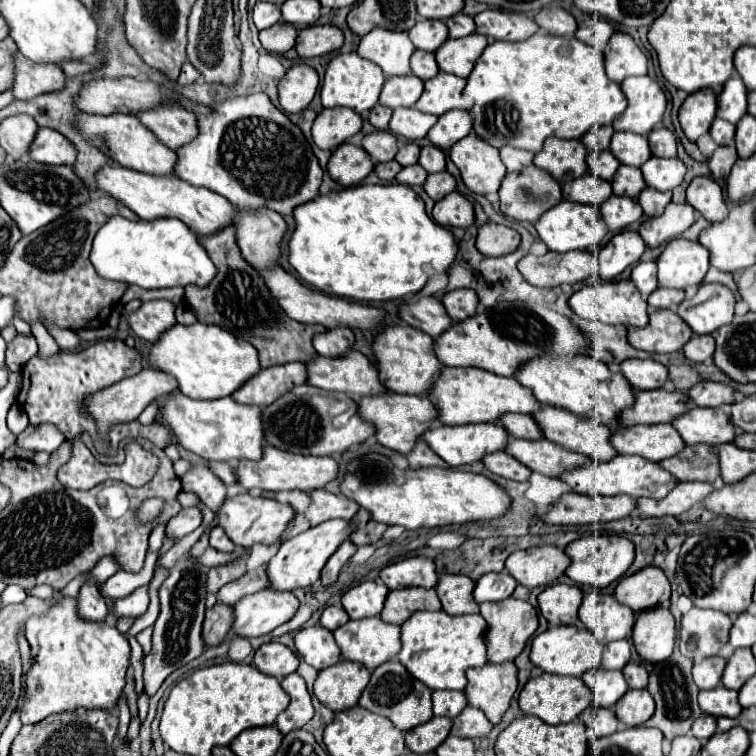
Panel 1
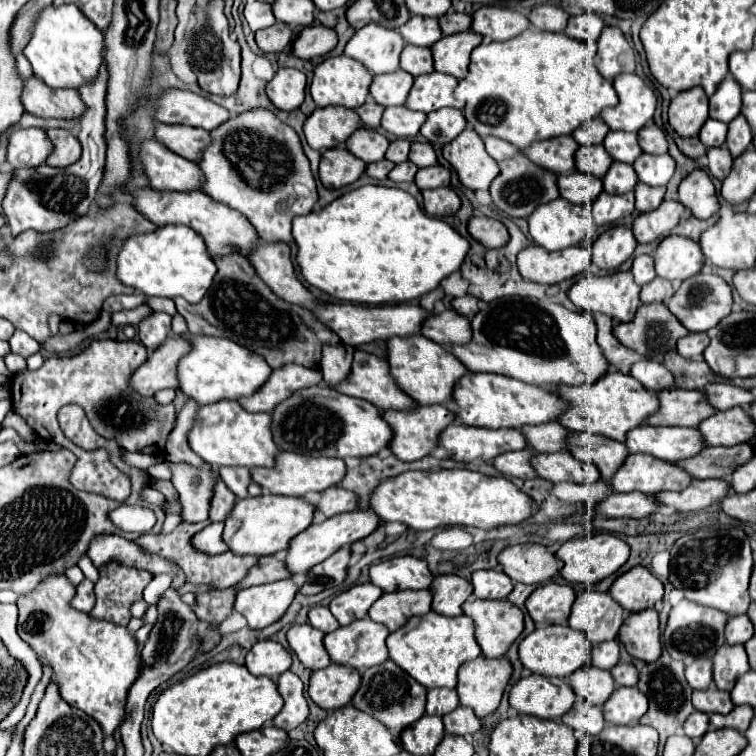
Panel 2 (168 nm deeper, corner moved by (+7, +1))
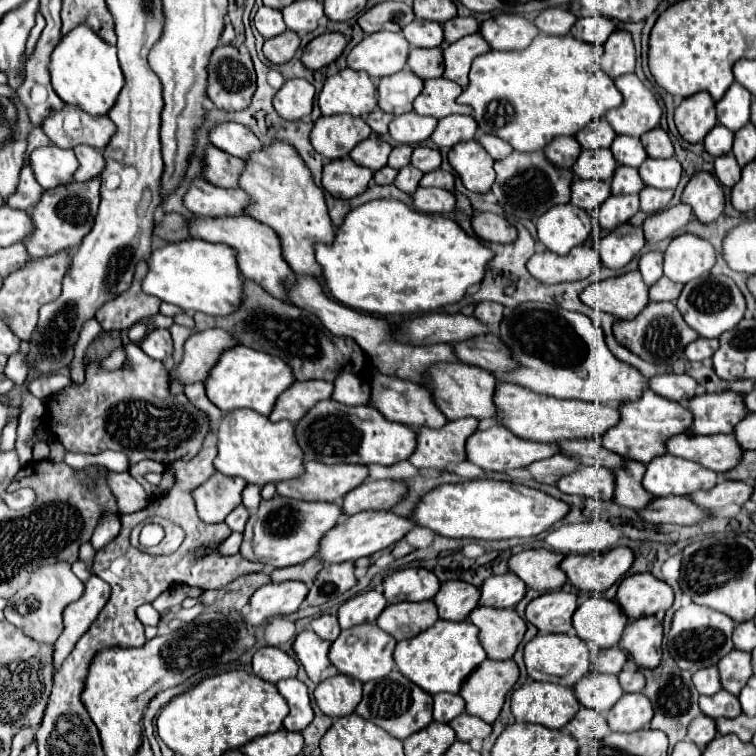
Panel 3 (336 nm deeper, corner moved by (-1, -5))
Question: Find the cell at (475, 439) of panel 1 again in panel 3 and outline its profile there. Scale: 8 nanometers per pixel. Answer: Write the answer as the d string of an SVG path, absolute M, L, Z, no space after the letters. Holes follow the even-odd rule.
M495 425L485 431L475 431L467 443L465 443L465 453L467 459L475 465L479 465L485 471L507 471L507 469L517 469L517 467L527 467L533 461L547 459L555 455L559 447L553 447L553 443L537 443L537 441L525 441L521 437L515 437L511 431L507 431L501 425Z

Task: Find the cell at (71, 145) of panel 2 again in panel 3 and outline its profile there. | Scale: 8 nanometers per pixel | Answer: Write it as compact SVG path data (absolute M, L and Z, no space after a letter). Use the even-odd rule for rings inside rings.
M79 145L73 151L75 151L77 159L79 159L79 167L77 167L75 175L73 175L75 181L89 181L89 179L101 175L101 171L105 167L101 151L97 151L95 147L87 147L87 145Z

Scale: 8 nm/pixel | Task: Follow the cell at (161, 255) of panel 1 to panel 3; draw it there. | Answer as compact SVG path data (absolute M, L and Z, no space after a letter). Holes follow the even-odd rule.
M201 239L167 243L165 247L151 251L147 267L147 275L141 283L143 291L159 297L161 301L173 303L187 313L201 311L207 315L229 315L241 303L243 277L235 263L235 251L227 245Z

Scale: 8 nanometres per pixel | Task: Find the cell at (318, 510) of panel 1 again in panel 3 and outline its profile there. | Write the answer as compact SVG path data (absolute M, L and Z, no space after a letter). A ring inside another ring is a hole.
M395 479L363 483L345 495L343 513L355 515L361 511L389 511L403 495L405 485Z

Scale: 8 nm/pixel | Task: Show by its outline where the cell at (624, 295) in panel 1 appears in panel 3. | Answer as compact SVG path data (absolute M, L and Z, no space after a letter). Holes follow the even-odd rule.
M631 271L627 275L619 275L613 279L605 279L585 287L579 295L581 301L593 309L603 313L611 313L617 319L635 319L643 307L649 303L647 299L649 287L643 283L639 271Z

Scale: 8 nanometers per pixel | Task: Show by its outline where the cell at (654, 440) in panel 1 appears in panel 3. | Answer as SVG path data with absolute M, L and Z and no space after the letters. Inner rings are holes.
M679 433L665 443L667 453L675 457L689 459L693 463L703 465L705 469L711 469L715 473L731 471L739 459L741 449L731 435L689 435Z

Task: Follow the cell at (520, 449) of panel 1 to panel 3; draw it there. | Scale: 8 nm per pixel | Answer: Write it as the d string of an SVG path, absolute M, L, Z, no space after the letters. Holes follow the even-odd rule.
M581 465L573 473L563 475L557 481L557 487L563 493L573 493L573 495L583 495L583 497L605 501L605 499L613 499L615 475L607 467Z

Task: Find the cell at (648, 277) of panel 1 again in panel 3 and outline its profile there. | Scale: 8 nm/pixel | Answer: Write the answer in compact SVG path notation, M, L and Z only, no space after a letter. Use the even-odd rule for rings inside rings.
M645 253L639 259L639 271L647 287L655 285L663 277L663 253Z

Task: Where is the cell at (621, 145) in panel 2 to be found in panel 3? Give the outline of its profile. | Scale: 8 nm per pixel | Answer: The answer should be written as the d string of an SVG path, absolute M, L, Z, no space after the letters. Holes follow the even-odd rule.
M627 135L615 137L615 141L611 145L611 151L613 151L613 155L615 155L619 165L639 167L647 159L647 153L645 153L641 141L639 139L631 139Z

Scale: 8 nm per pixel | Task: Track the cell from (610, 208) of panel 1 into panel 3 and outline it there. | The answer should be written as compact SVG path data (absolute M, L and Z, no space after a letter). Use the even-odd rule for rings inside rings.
M611 195L596 211L597 223L603 230L612 231L628 222L639 211L639 195Z

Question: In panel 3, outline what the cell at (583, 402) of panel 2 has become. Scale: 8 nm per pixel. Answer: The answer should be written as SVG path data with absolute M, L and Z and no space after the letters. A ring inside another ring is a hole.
M645 389L643 395L637 399L637 401L627 401L627 403L621 403L619 405L619 423L613 425L603 437L601 437L601 443L609 449L609 451L615 451L619 453L621 457L625 459L635 459L635 461L641 461L641 463L649 463L653 457L657 455L663 455L665 453L665 447L663 443L677 435L677 433L685 433L691 425L691 413L675 403L675 401L669 401L657 393L653 393L651 389Z

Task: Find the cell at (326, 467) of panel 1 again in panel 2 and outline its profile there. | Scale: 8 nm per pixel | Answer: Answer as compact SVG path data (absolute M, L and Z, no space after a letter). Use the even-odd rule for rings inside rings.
M279 453L277 463L271 469L253 469L251 477L255 483L259 483L263 489L267 489L273 495L291 495L291 497L303 497L309 491L325 491L333 485L339 485L345 477L347 469L343 459L331 459L331 457L309 457L299 453Z

